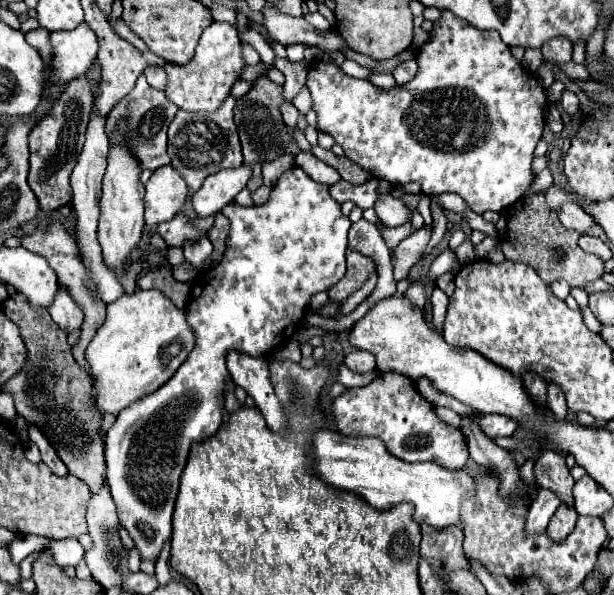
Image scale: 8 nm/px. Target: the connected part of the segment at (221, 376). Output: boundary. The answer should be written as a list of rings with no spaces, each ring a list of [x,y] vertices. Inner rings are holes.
[[[300,166],[286,170],[278,178],[266,204],[250,208],[228,204],[222,214],[230,220],[226,252],[218,266],[196,276],[186,310],[188,324],[196,334],[194,350],[164,386],[124,408],[106,432],[106,480],[118,508],[120,526],[124,526],[134,538],[142,560],[156,562],[162,544],[172,536],[172,508],[190,446],[214,436],[222,424],[222,400],[226,382],[230,380],[230,372],[226,368],[228,352],[238,350],[256,358],[272,354],[282,346],[282,342],[286,342],[286,338],[292,340],[298,322],[308,310],[310,298],[328,290],[346,274],[344,254],[352,222],[342,214],[340,204],[328,194],[328,186],[314,182]]]

